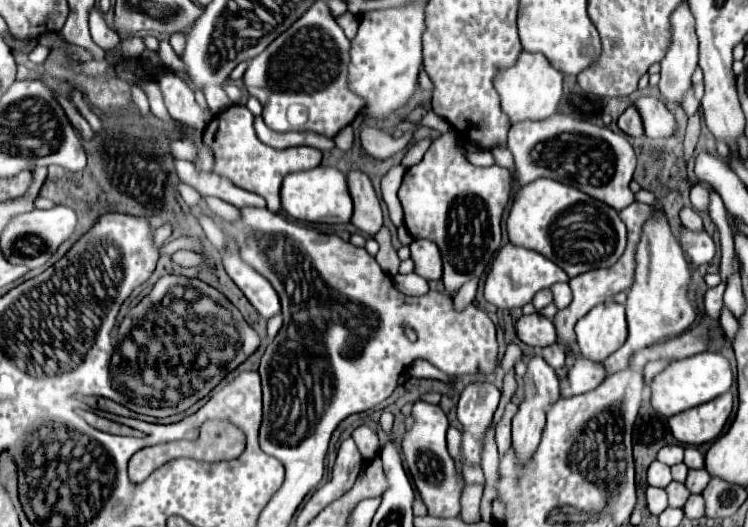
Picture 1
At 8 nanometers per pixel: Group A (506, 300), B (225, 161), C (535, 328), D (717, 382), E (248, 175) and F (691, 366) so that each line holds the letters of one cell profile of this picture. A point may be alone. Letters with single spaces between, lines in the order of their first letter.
A
B E
C
D F

